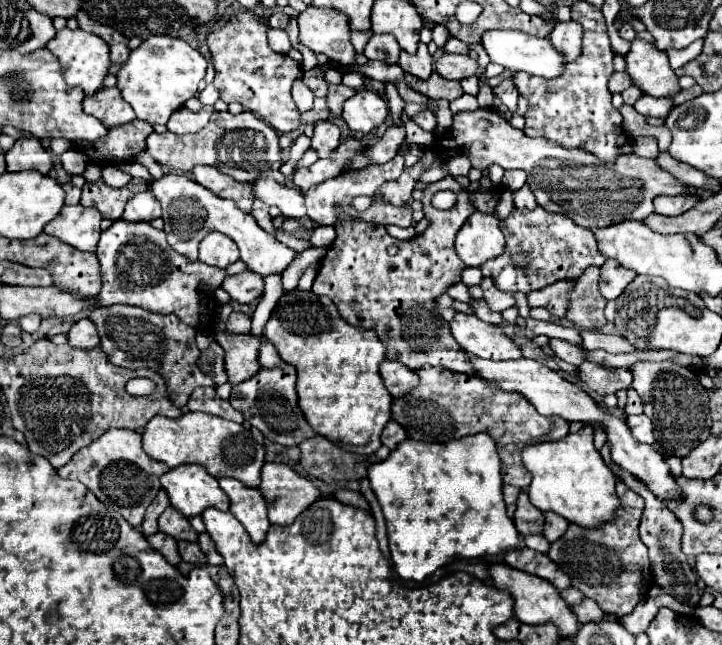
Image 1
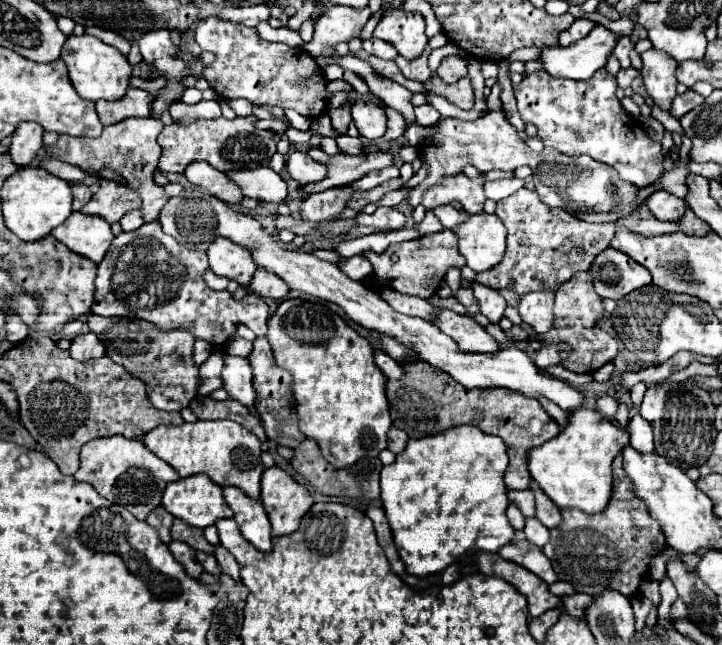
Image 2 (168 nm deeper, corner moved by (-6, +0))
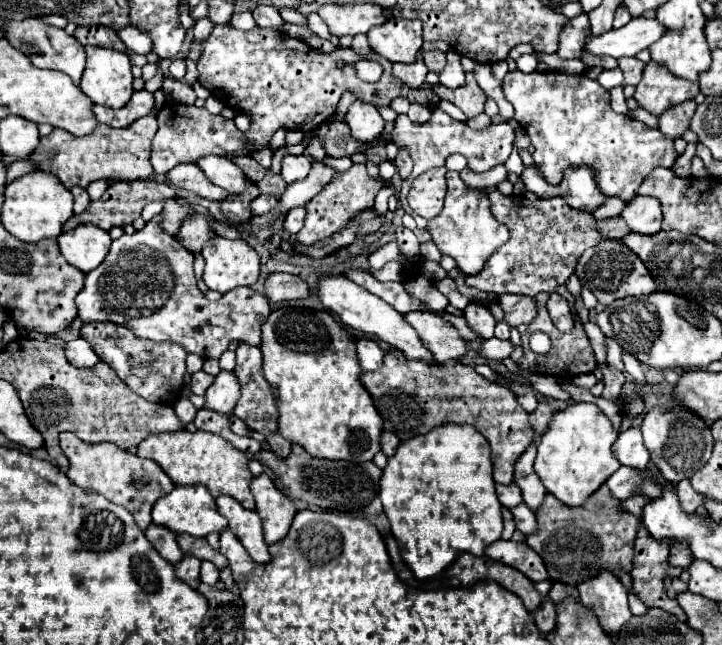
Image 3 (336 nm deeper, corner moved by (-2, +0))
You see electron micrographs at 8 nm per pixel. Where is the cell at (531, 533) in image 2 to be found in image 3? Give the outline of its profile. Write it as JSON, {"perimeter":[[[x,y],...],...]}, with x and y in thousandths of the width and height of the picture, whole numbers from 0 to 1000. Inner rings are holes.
{"perimeter":[[[724,778],[722,784],[716,781],[716,788],[708,788],[711,794],[711,809],[713,816],[724,825],[724,828],[738,828],[741,819],[744,819],[744,809],[741,809],[741,797],[738,791]]]}

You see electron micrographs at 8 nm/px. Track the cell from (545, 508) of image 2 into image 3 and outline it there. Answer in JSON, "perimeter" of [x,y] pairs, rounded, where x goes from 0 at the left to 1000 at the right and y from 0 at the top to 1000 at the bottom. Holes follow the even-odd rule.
{"perimeter":[[[741,685],[724,701],[722,713],[716,713],[713,719],[713,747],[716,753],[722,757],[722,769],[724,769],[724,778],[735,788],[735,791],[744,791],[752,778],[752,769],[755,769],[755,753],[749,750],[747,738],[741,735],[738,729],[738,713],[741,713]]]}

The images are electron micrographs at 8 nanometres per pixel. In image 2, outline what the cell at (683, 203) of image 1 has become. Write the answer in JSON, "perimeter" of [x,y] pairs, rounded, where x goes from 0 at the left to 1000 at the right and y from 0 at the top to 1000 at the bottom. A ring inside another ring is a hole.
{"perimeter":[[[910,295],[896,307],[896,322],[913,341],[940,341],[949,332],[949,310],[938,307],[921,295]]]}

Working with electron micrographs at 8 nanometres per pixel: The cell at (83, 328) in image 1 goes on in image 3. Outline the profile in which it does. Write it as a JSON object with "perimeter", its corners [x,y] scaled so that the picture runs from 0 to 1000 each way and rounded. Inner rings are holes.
{"perimeter":[[[115,524],[93,530],[90,533],[90,552],[93,552],[96,564],[101,564],[107,571],[129,571],[137,561],[137,555],[132,552],[129,540]]]}

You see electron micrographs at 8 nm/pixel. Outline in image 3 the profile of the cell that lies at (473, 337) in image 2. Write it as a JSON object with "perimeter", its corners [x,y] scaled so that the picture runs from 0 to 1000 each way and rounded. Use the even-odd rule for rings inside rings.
{"perimeter":[[[566,484],[561,487],[561,496],[575,509],[580,518],[583,530],[594,546],[600,546],[600,555],[614,561],[614,558],[636,558],[647,540],[636,515],[611,493],[611,487],[602,484]]]}

